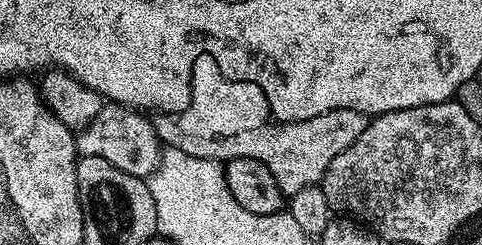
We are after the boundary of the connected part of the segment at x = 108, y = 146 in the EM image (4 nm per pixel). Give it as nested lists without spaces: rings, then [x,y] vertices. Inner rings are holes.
[[[104,104],[92,123],[76,134],[76,152],[80,158],[98,156],[130,176],[147,180],[160,165],[162,143],[152,126],[151,117],[133,113],[127,106]]]

